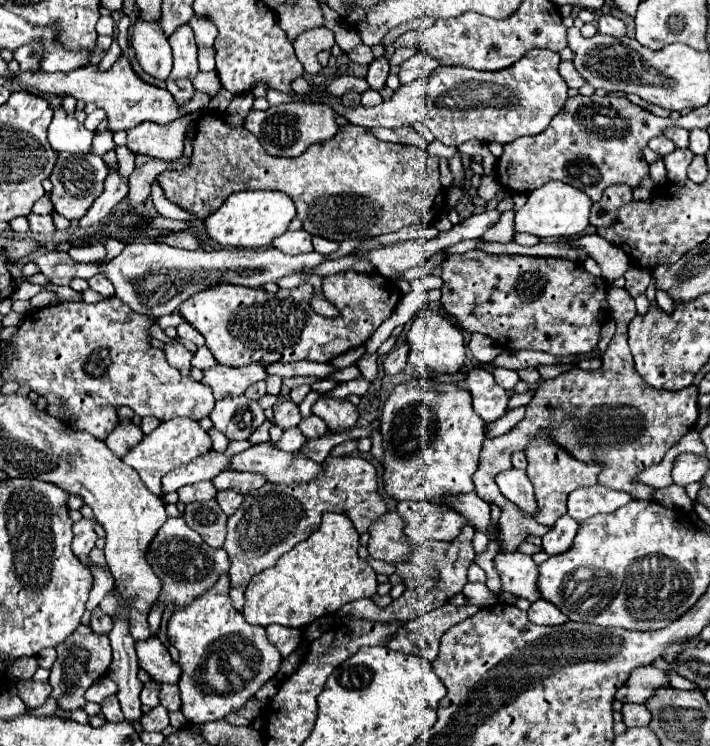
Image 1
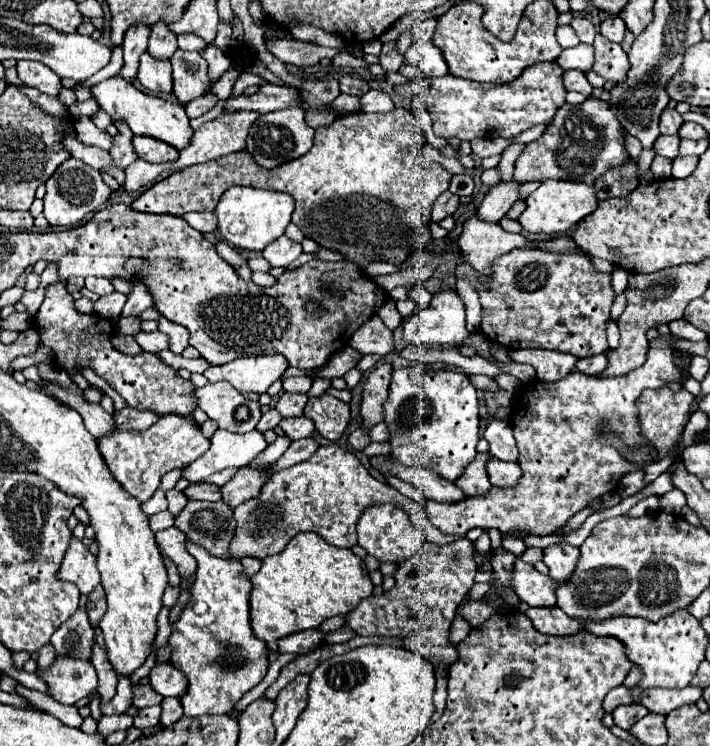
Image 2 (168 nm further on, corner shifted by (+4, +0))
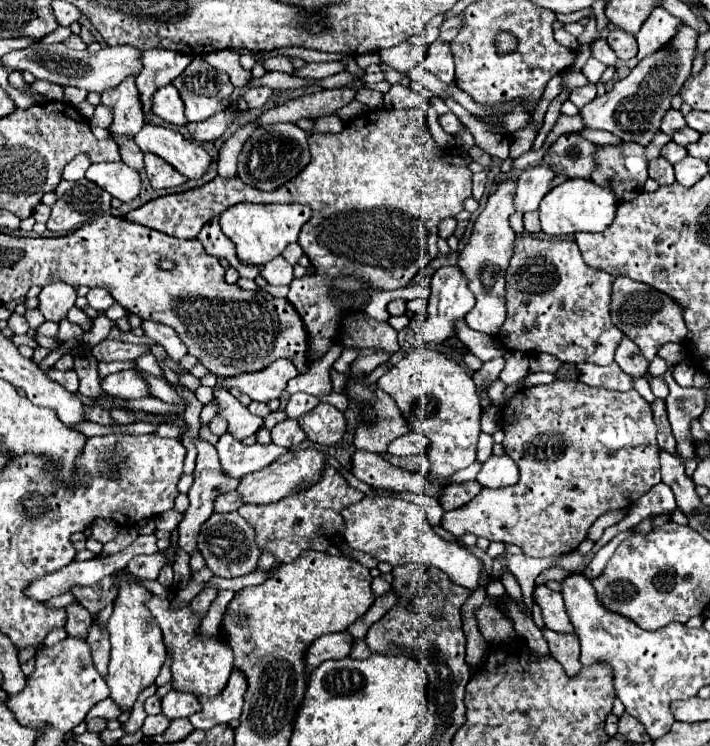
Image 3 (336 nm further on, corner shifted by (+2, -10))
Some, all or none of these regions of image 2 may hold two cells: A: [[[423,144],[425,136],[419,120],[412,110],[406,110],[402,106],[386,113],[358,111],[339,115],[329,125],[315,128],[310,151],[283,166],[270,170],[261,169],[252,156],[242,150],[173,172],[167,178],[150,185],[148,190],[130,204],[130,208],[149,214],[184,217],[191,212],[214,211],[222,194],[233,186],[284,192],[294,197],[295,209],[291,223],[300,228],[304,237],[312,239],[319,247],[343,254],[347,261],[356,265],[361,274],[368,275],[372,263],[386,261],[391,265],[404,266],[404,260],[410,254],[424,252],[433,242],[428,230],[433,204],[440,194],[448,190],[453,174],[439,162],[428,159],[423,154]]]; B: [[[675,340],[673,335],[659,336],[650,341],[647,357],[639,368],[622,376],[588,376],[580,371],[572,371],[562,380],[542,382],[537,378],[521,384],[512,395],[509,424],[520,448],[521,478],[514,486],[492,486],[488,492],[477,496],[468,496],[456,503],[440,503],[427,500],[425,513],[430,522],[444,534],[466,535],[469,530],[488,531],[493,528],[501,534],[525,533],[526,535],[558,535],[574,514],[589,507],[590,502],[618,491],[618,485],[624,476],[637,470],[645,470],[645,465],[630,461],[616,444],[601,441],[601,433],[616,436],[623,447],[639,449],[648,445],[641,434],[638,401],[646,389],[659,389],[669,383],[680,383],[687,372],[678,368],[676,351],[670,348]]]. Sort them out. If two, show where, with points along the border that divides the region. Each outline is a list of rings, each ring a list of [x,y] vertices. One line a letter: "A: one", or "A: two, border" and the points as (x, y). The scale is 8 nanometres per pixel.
A: one
B: one

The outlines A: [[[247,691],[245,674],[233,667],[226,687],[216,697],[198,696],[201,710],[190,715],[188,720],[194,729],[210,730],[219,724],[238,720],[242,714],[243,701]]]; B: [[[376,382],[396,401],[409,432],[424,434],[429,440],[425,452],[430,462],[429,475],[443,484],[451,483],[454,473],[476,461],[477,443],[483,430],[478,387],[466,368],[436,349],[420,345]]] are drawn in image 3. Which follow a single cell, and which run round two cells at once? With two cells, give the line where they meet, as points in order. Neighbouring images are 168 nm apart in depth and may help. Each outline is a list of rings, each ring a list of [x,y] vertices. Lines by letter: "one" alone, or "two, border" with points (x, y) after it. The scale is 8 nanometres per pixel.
A: one
B: one

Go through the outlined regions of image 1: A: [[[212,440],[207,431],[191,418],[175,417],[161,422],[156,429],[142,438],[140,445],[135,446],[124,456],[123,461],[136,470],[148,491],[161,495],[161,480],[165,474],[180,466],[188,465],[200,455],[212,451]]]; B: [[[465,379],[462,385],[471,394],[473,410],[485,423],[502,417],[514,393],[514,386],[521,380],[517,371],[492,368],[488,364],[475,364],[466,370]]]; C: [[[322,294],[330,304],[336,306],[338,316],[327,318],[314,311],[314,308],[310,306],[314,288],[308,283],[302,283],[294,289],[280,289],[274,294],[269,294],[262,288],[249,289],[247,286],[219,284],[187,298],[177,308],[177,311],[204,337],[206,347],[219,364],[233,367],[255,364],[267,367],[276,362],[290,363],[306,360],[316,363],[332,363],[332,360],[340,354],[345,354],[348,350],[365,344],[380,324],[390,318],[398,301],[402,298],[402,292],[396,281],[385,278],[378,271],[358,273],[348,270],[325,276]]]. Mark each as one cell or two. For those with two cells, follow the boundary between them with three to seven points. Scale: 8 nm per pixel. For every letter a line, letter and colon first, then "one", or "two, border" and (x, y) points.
A: one
B: two, border (483, 366), (491, 373), (493, 379), (506, 392), (511, 394)
C: one

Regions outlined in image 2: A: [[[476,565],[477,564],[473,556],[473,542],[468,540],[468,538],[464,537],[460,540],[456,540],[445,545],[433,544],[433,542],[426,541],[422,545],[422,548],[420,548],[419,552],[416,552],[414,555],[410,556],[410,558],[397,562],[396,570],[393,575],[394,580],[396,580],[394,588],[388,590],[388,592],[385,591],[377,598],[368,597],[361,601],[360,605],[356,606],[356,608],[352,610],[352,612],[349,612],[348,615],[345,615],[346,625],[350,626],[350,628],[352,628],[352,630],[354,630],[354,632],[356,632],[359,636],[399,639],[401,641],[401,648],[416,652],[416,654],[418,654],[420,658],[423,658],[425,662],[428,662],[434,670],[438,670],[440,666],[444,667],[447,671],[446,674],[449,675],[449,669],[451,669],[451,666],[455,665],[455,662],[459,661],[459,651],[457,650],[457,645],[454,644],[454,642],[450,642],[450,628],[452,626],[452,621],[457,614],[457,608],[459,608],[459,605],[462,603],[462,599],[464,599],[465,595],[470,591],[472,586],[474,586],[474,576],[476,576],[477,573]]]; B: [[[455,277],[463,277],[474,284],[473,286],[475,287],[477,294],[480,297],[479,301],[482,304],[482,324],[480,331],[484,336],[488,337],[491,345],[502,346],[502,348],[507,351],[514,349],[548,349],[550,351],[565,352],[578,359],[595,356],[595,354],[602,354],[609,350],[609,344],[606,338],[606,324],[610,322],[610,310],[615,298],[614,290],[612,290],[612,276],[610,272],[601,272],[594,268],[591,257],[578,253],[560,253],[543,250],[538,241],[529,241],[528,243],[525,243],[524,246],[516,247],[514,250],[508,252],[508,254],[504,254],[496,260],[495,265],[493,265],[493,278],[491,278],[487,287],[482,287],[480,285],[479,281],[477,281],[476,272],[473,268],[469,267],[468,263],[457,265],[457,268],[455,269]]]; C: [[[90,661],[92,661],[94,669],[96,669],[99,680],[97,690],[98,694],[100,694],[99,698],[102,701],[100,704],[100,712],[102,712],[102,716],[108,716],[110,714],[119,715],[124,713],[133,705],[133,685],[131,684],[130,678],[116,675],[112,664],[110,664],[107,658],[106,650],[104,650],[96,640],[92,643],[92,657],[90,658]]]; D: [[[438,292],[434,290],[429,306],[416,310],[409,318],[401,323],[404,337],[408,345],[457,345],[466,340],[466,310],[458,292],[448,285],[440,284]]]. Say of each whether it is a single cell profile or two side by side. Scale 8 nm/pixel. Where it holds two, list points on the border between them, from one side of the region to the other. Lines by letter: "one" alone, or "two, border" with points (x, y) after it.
A: one
B: one
C: two, border (118, 675), (115, 693), (108, 701), (102, 702)
D: one

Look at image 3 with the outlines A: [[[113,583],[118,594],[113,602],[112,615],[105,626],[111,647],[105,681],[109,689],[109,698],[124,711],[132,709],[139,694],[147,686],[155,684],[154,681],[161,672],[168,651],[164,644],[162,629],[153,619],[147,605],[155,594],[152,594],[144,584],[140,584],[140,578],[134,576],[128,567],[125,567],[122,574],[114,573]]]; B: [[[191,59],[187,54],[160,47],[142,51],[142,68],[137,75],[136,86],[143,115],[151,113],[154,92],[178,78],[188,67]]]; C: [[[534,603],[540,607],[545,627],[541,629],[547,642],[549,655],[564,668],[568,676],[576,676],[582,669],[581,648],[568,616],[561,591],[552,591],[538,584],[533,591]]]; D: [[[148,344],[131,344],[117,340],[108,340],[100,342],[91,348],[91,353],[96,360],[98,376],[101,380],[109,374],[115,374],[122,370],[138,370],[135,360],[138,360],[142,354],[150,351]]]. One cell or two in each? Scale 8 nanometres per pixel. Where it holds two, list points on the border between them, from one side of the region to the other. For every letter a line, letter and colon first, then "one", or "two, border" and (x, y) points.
A: one
B: one
C: two, border (545, 627), (555, 631), (574, 633)
D: two, border (99, 361), (109, 362), (120, 359), (132, 359), (134, 361)

